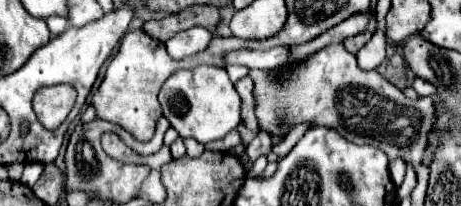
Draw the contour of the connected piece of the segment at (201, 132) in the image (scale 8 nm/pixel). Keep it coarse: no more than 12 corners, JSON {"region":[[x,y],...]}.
{"region":[[223,67],[163,83],[159,103],[181,137],[209,143],[241,121]]}

